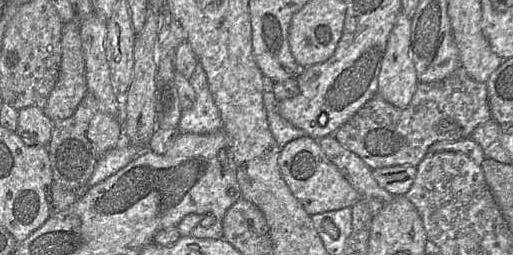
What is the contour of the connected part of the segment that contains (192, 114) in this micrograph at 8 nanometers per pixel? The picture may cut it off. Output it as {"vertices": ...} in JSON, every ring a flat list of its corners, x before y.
{"vertices":[[197,64,188,79,195,91,195,102,190,109,182,110,177,129,180,133,205,135,222,130,220,112,209,90,206,73,201,64]]}

